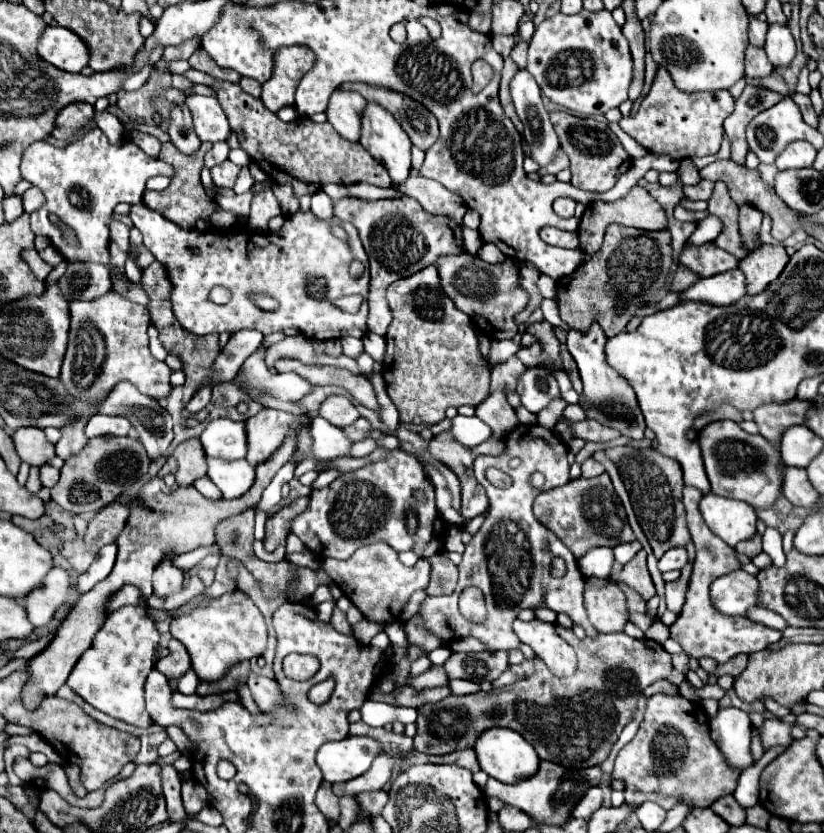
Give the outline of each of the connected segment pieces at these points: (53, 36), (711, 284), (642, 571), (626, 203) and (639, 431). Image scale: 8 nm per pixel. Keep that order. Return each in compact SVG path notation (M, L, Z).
M59 25L46 27L36 53L42 61L72 73L78 73L88 63L86 43L72 31Z
M732 269L726 273L718 273L706 279L698 279L692 287L680 293L682 301L704 301L710 305L732 305L740 297L746 295L744 273L740 269Z
M638 551L636 557L632 561L628 561L622 571L618 573L618 581L626 583L628 587L632 587L636 593L642 595L644 601L648 601L650 597L656 595L654 583L650 579L650 573L646 569L646 551Z
M636 185L634 189L630 189L630 193L618 201L612 203L604 203L604 201L594 201L586 207L582 219L580 219L580 227L578 227L578 237L580 237L580 249L586 255L594 255L604 239L604 229L610 223L618 223L618 225L626 225L626 227L636 227L642 231L658 231L658 229L666 229L668 227L668 219L666 213L662 209L662 205L640 185Z
M592 325L588 329L588 333L567 333L566 347L570 351L570 355L574 357L582 383L584 383L584 399L580 399L580 403L586 409L586 415L590 419L596 419L608 427L614 427L616 431L620 431L624 437L628 439L644 439L644 415L638 407L634 389L628 385L626 379L622 379L618 373L614 373L614 369L606 363L604 359L604 343L606 343L606 335L602 331L600 325Z

